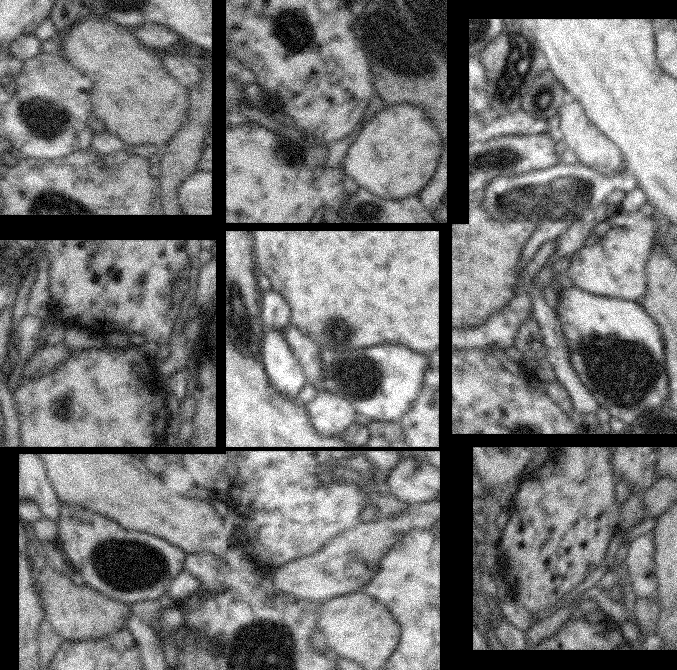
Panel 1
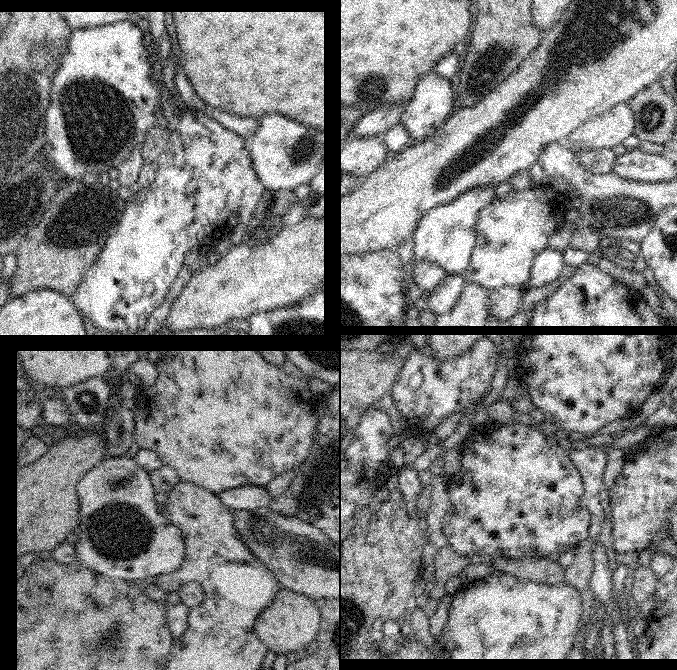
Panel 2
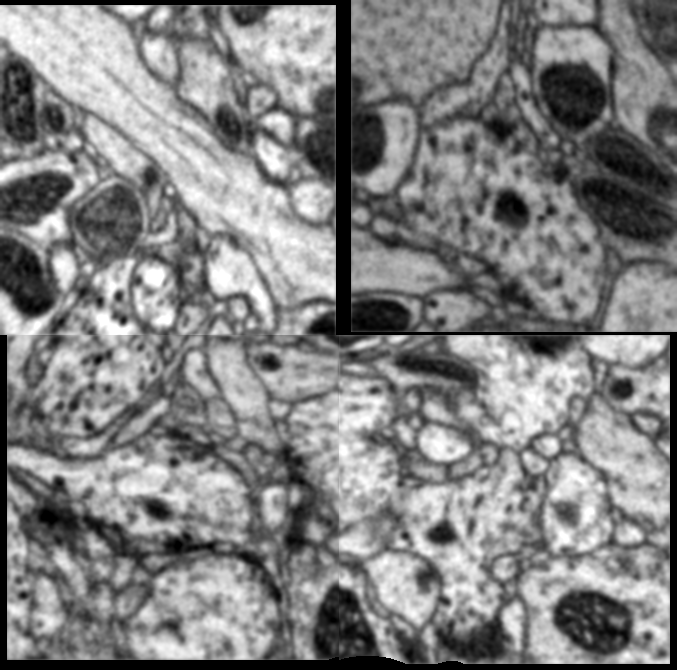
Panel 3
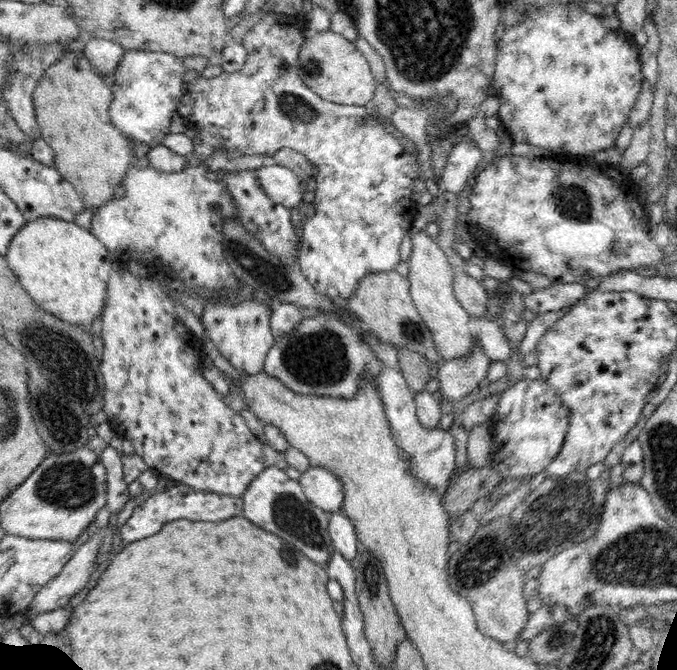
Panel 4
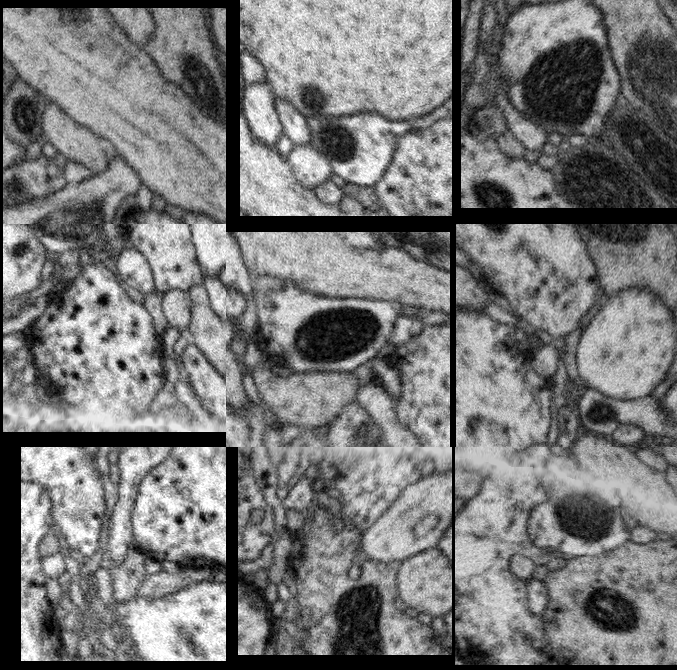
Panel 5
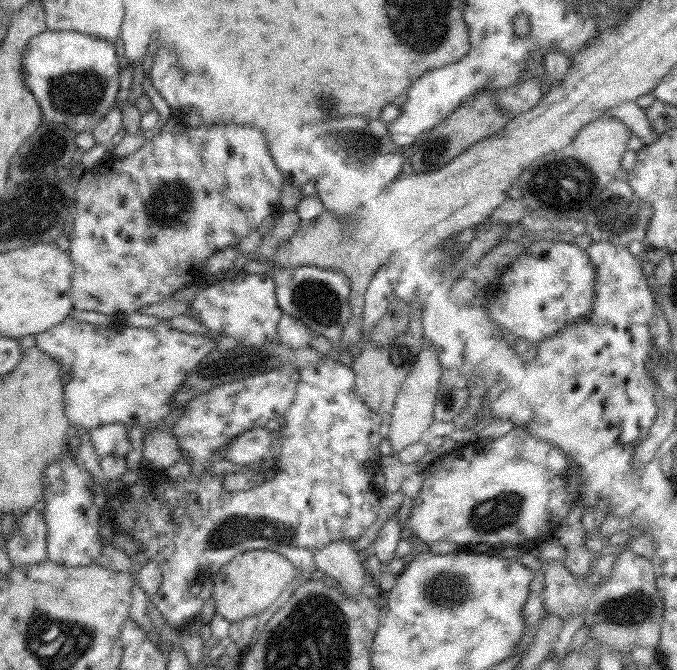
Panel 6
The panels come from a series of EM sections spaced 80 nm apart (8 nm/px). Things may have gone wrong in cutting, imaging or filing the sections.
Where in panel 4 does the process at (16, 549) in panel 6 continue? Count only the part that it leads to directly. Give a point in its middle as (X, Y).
(104, 55)

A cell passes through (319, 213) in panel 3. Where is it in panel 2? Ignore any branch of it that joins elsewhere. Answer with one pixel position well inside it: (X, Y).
(364, 156)

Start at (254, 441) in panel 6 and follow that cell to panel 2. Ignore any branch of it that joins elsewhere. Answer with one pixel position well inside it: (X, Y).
(249, 498)

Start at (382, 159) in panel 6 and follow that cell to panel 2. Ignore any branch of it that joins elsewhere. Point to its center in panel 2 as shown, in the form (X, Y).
(431, 104)

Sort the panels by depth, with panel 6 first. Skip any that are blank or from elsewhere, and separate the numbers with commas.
6, 4, 3, 1, 5, 2

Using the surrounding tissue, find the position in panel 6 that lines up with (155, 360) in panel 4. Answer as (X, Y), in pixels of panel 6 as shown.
(143, 246)

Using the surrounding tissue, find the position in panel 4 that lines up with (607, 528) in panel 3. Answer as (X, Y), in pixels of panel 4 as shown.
(122, 66)

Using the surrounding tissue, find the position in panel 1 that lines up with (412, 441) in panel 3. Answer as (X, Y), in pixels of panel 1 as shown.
(378, 478)

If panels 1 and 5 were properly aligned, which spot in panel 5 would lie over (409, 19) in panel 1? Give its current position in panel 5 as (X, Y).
(620, 155)

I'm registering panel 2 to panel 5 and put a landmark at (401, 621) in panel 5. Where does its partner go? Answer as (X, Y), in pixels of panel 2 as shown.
(313, 659)

